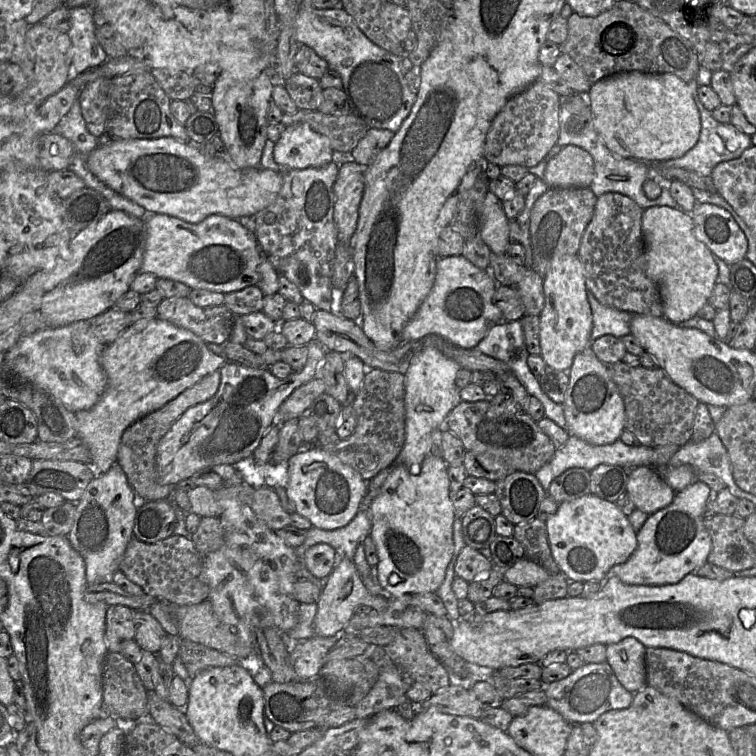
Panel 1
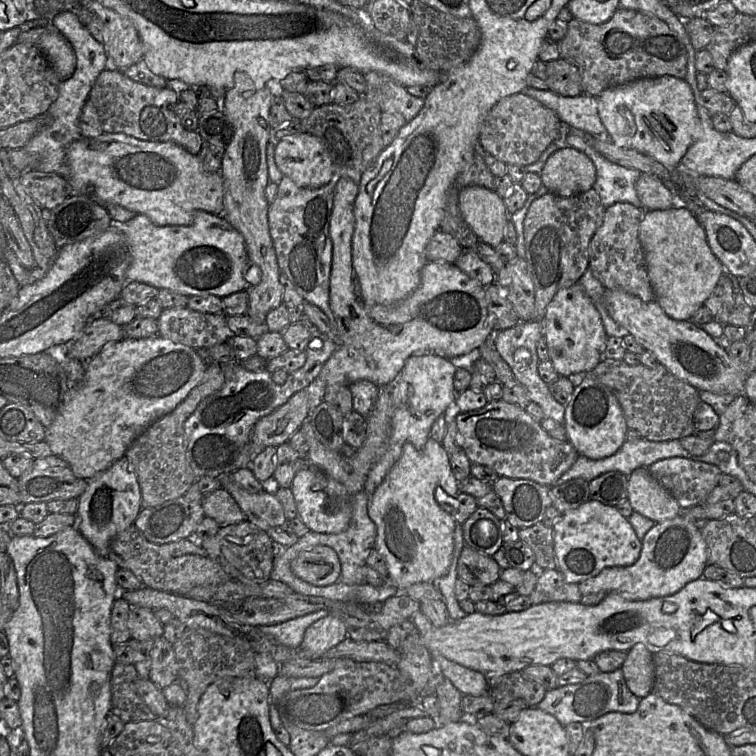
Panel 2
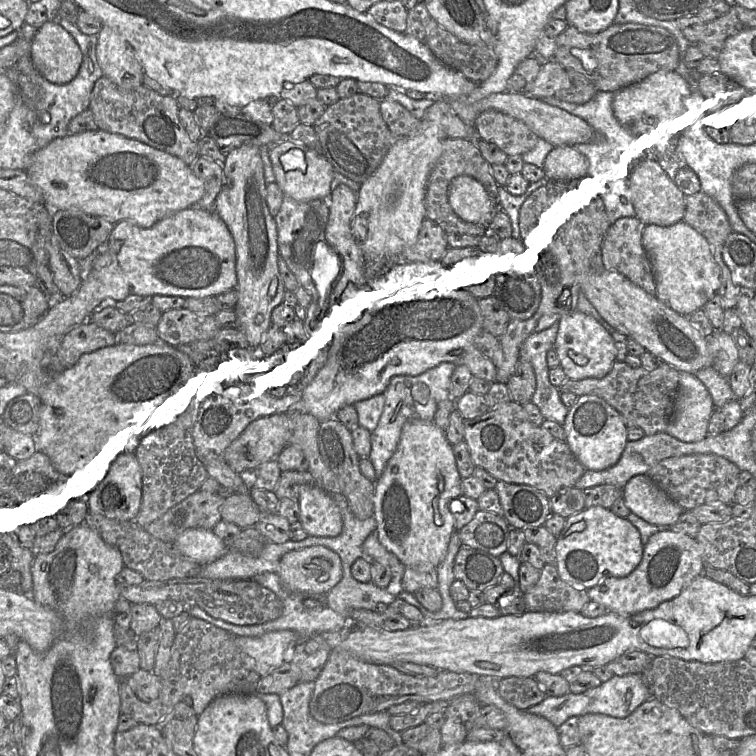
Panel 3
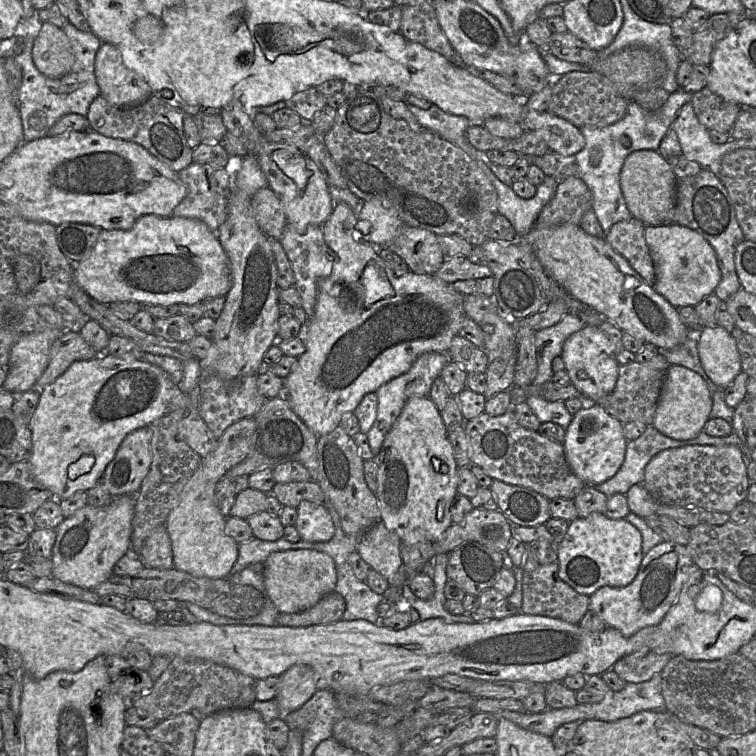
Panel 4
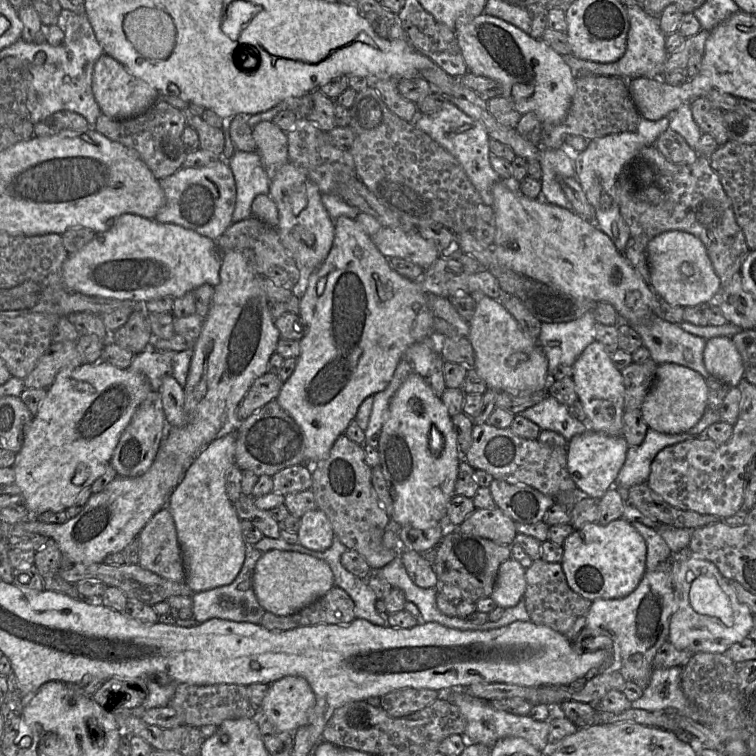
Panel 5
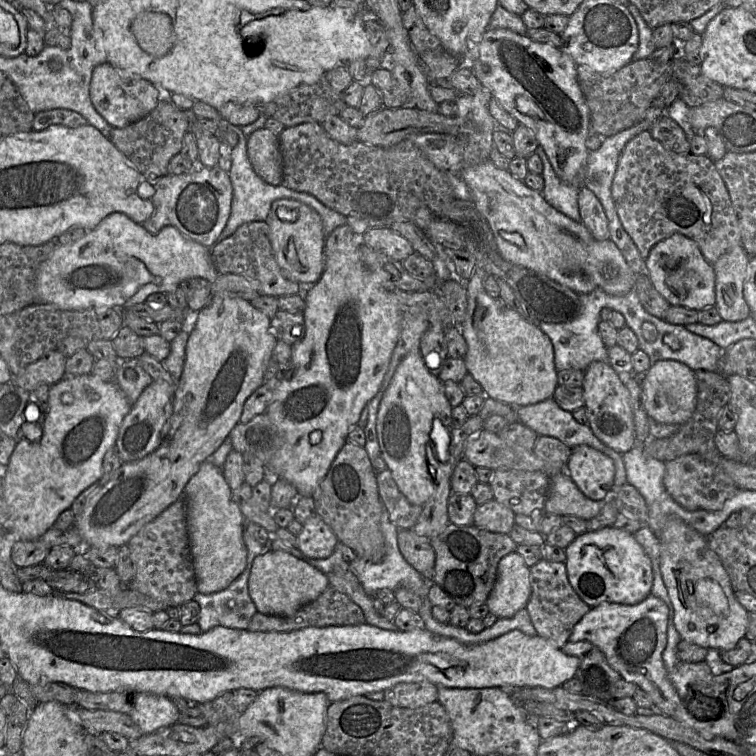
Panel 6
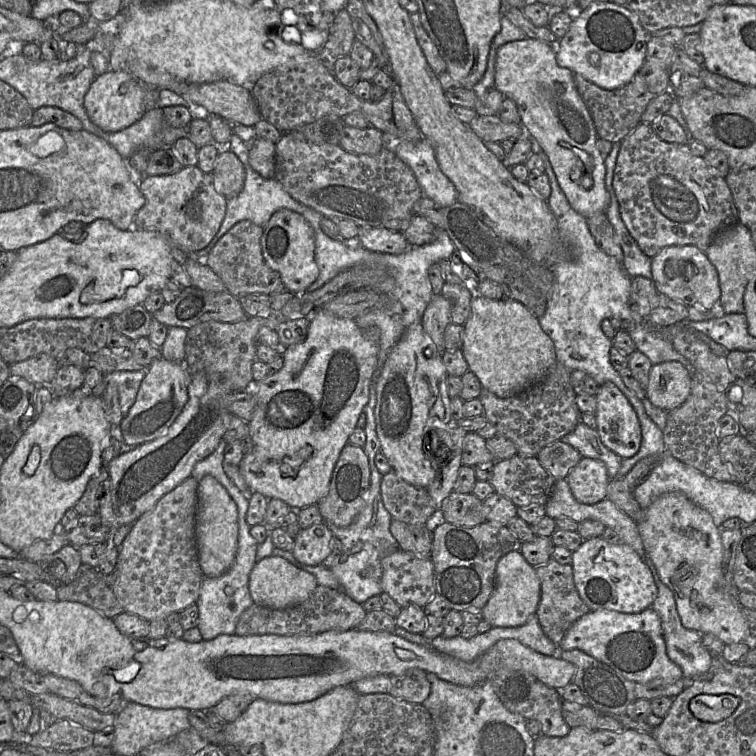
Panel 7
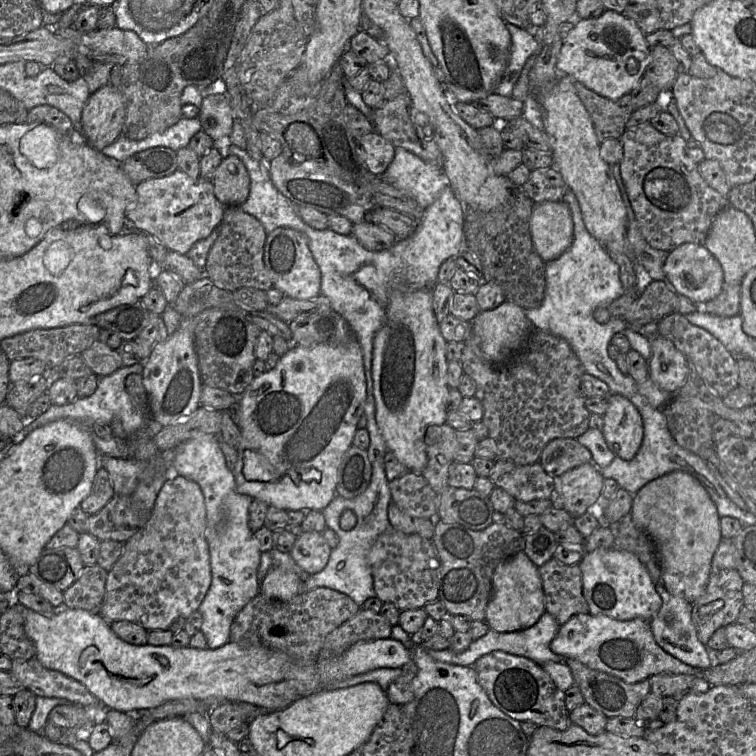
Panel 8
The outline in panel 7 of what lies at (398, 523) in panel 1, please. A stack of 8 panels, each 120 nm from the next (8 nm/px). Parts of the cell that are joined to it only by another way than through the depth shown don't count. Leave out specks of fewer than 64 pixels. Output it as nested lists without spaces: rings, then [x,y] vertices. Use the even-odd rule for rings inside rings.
[[[422,323],[409,326],[389,353],[376,382],[374,410],[381,450],[398,477],[407,483],[428,488],[436,471],[424,453],[424,439],[433,429],[453,426],[451,399],[447,390],[447,371]]]

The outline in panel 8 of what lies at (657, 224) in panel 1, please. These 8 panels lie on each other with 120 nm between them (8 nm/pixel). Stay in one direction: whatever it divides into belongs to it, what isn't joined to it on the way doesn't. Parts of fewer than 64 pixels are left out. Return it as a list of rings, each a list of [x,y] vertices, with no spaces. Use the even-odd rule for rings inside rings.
[[[684,243],[671,250],[663,265],[663,271],[665,280],[678,295],[686,296],[698,305],[714,299],[723,289],[723,269],[704,245]]]

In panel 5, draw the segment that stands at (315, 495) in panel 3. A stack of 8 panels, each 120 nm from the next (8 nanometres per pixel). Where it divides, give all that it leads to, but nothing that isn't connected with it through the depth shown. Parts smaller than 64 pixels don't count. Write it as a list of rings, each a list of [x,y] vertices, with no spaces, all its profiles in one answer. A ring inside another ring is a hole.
[[[320,509],[306,512],[300,518],[298,543],[314,551],[324,551],[333,542],[334,532],[326,514]]]

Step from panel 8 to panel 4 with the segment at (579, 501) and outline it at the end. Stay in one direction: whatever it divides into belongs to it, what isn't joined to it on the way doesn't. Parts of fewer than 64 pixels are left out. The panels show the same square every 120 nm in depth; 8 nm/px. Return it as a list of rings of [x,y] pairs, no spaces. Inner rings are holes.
[[[587,402],[573,415],[566,429],[563,442],[565,458],[573,471],[586,486],[605,482],[620,469],[626,454],[627,440],[624,436],[623,424],[611,416],[601,405]]]

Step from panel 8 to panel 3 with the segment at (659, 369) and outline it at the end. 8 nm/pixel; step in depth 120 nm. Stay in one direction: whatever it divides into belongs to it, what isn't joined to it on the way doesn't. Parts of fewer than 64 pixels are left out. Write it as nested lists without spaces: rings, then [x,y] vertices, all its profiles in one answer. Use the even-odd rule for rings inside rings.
[[[679,372],[674,410],[665,432],[683,442],[700,441],[708,435],[709,419],[714,410],[712,397],[701,380],[692,373]]]

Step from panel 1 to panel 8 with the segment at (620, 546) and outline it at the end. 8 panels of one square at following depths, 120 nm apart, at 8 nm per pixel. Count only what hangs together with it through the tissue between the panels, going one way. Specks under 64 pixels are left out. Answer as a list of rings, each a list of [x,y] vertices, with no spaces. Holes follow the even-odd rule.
[[[599,548],[583,554],[579,567],[582,574],[583,595],[588,603],[590,614],[606,615],[621,621],[637,618],[650,621],[659,612],[662,598],[658,594],[646,566],[634,554],[614,548]]]

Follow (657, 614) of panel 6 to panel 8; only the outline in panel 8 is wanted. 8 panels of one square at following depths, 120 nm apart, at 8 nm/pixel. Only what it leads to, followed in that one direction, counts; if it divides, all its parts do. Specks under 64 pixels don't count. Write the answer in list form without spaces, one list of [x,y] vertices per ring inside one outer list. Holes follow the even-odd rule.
[[[577,614],[560,626],[556,637],[550,644],[550,648],[556,654],[575,658],[591,669],[612,674],[626,683],[637,683],[660,673],[691,674],[698,677],[698,671],[707,669],[685,664],[663,650],[654,638],[650,621],[640,618],[621,621],[606,615]]]

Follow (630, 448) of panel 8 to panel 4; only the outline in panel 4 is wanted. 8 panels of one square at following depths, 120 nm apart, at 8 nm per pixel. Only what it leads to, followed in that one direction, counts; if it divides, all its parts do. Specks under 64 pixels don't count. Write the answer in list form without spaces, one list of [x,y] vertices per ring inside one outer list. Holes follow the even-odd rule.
[[[586,325],[564,342],[561,357],[565,371],[581,396],[586,398],[585,403],[596,402],[614,390],[620,366],[616,355],[607,335],[597,326]]]

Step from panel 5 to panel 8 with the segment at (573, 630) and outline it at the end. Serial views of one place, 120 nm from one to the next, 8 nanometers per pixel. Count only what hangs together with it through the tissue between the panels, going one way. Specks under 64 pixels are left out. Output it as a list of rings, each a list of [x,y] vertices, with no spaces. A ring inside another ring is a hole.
[[[551,558],[539,567],[545,596],[545,609],[559,625],[577,614],[588,614],[589,606],[583,595],[579,564],[563,565]]]

